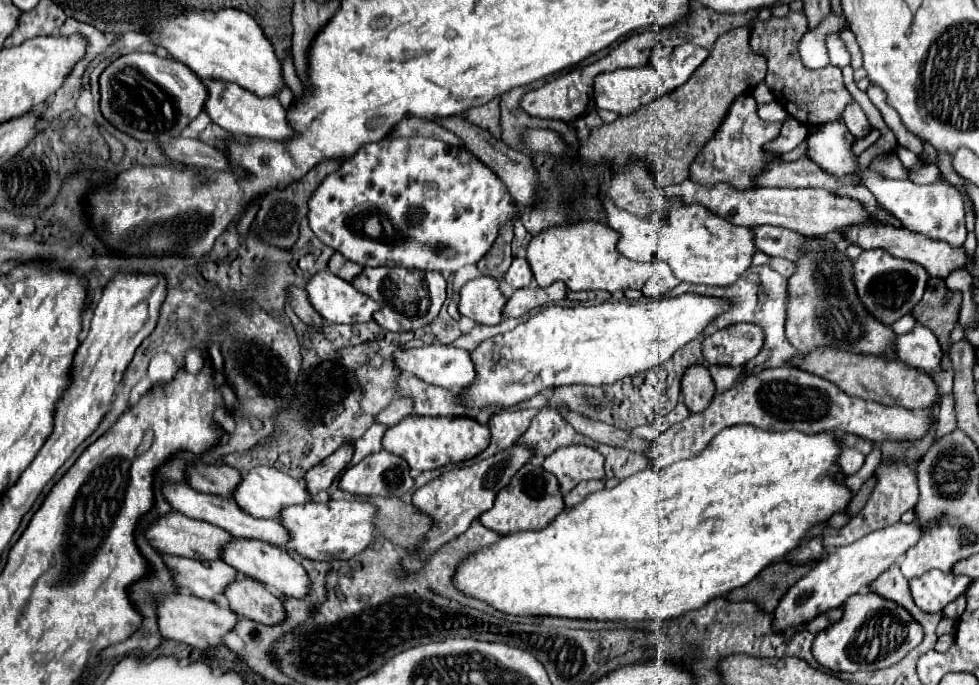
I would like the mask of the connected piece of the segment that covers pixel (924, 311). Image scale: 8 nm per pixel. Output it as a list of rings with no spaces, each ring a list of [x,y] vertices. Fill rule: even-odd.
[[[930,277],[928,289],[926,289],[922,301],[916,305],[916,311],[912,311],[918,323],[926,325],[928,329],[934,331],[934,335],[938,335],[938,339],[944,347],[942,369],[946,369],[946,351],[948,351],[948,343],[950,343],[948,337],[950,337],[950,331],[958,323],[960,305],[962,305],[960,291],[948,289],[944,279]]]

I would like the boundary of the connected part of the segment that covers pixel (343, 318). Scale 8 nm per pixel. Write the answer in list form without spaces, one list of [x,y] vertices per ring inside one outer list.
[[[330,271],[316,273],[306,285],[306,293],[312,307],[326,321],[336,325],[368,323],[376,311],[376,303],[368,295],[356,291],[350,283]]]

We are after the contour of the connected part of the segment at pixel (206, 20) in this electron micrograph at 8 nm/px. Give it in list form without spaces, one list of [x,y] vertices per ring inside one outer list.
[[[240,9],[196,11],[176,19],[152,19],[150,39],[160,37],[160,47],[170,51],[176,61],[188,65],[202,81],[220,79],[236,83],[256,97],[276,97],[286,87],[280,59],[260,25]]]

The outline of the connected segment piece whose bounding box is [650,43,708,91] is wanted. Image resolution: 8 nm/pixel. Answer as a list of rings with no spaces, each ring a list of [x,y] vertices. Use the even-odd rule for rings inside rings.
[[[686,43],[686,45],[676,47],[668,57],[650,61],[650,65],[654,65],[654,69],[662,75],[666,89],[672,91],[680,87],[702,65],[706,57],[708,57],[706,49]]]

